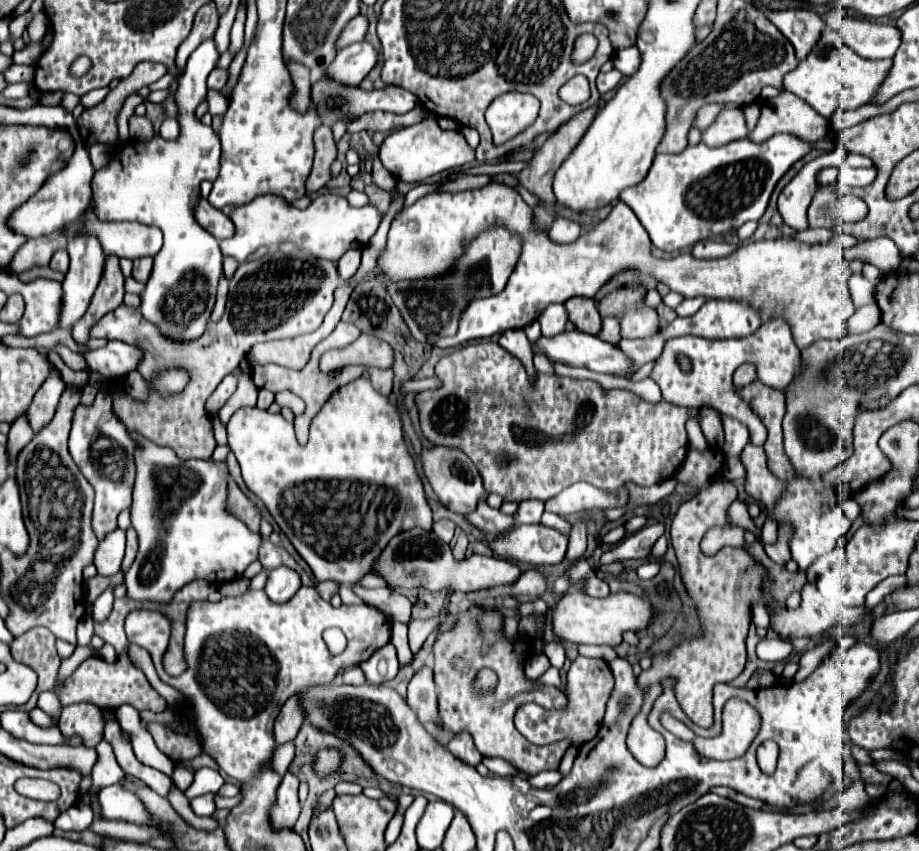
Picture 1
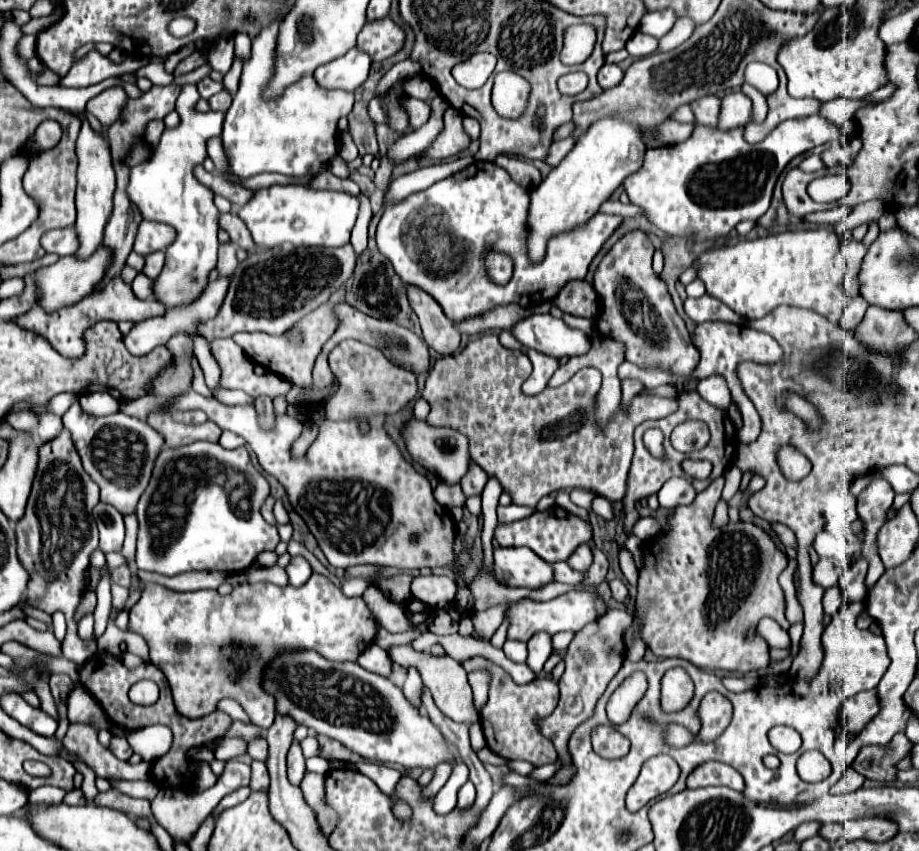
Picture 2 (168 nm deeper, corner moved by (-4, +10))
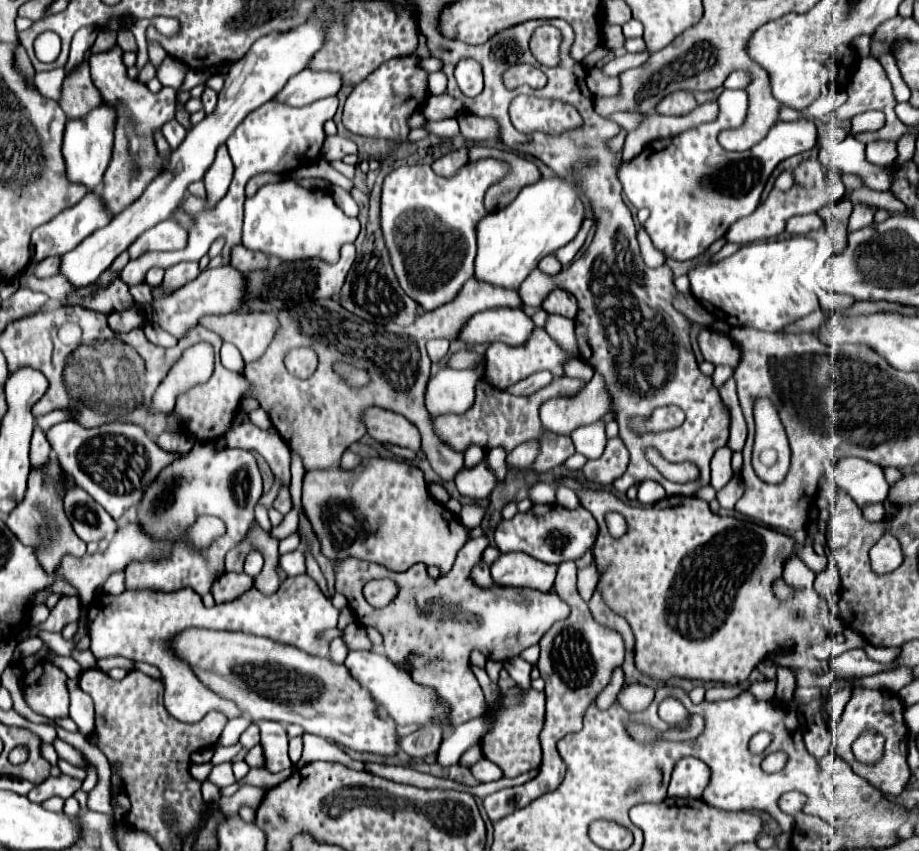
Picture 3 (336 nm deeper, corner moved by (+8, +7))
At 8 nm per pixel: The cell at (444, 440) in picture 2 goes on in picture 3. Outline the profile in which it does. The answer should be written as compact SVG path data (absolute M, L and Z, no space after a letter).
M369 406L365 408L361 416L367 434L379 442L393 442L411 450L421 450L421 436L417 428L401 414L379 408L379 406Z

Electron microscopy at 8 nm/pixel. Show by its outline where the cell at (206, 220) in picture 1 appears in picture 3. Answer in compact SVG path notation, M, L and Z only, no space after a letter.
M245 246L233 248L231 264L239 272L253 272L253 270L265 270L269 266L269 258L263 252L251 252Z

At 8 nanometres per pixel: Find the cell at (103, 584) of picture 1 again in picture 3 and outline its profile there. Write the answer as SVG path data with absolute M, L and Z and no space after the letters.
M227 572L221 580L217 580L213 584L211 594L213 594L215 602L229 602L229 600L239 598L241 594L245 594L251 588L253 588L253 578L251 576Z

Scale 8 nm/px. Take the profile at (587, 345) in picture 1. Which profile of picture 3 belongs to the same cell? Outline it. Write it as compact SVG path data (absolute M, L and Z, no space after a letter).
M495 308L483 310L471 316L457 340L465 344L493 344L503 342L509 346L521 346L529 340L535 324L519 308Z

